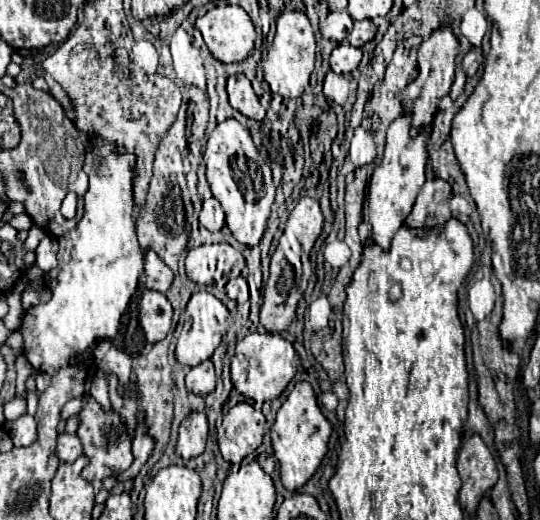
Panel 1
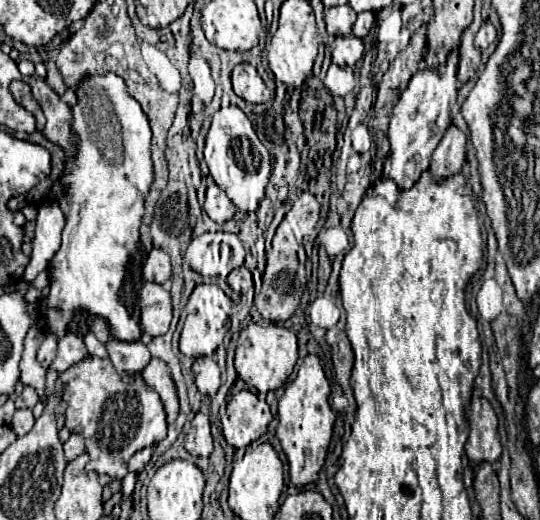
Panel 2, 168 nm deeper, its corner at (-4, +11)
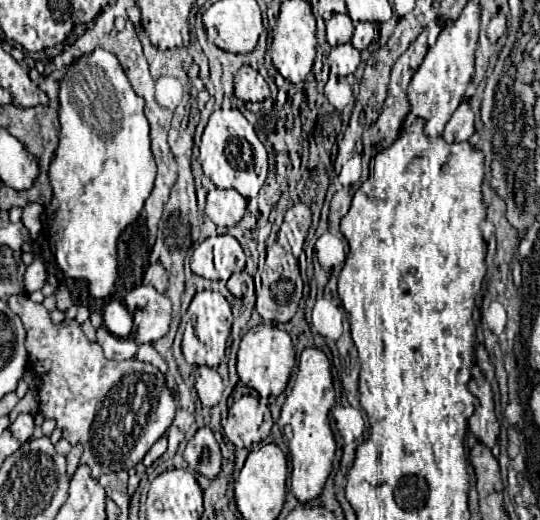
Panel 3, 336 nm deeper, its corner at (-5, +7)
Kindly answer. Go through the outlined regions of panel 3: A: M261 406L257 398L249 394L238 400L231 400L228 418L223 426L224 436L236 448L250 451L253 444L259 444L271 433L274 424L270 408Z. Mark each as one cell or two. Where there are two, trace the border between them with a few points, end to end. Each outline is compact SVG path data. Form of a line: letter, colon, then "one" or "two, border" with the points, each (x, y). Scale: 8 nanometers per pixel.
A: one

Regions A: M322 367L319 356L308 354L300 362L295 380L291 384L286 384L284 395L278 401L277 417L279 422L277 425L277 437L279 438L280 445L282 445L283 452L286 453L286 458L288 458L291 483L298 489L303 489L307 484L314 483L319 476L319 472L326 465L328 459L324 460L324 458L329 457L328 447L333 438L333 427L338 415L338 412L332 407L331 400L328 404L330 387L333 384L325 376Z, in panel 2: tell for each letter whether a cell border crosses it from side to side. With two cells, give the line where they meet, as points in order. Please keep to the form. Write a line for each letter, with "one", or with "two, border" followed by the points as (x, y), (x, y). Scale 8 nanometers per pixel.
A: one

